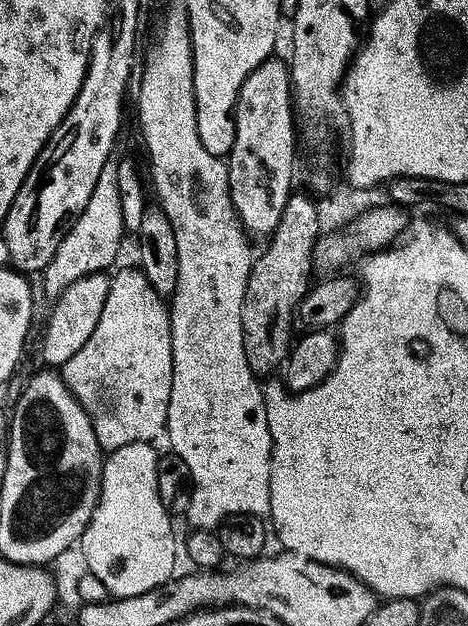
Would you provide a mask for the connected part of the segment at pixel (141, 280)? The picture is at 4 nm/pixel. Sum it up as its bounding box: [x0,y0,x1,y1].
[61,267,172,452]

